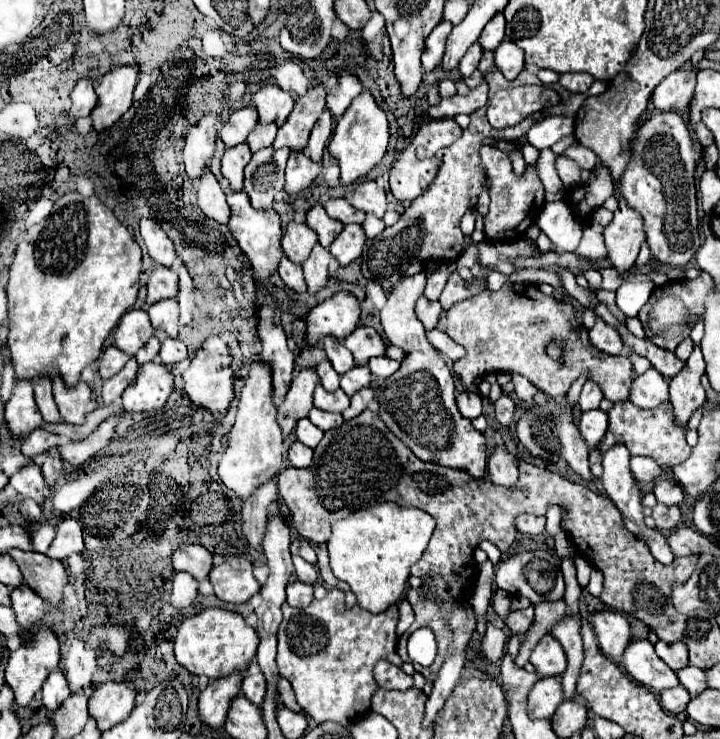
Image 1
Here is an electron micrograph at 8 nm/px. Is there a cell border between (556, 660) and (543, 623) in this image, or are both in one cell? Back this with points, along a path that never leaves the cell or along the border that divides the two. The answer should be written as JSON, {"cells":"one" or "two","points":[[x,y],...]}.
{"cells":"two","points":[[530,662],[530,655],[532,654],[534,647],[541,641],[541,638],[543,638],[543,636],[546,636],[548,633],[551,633]]}

